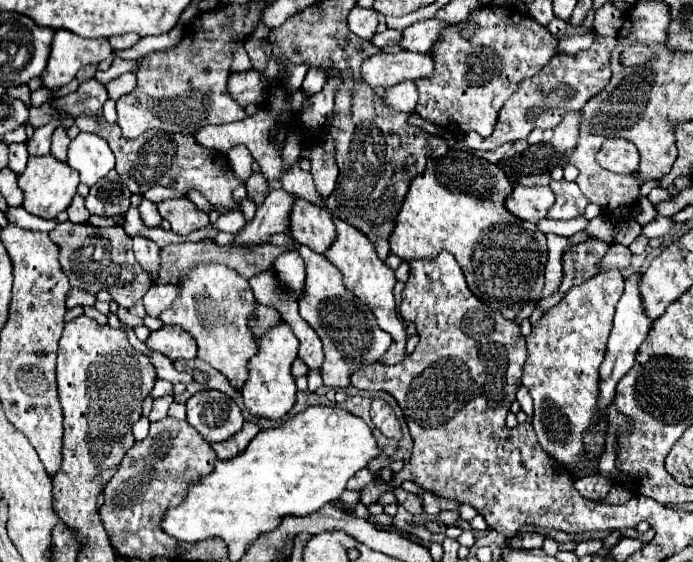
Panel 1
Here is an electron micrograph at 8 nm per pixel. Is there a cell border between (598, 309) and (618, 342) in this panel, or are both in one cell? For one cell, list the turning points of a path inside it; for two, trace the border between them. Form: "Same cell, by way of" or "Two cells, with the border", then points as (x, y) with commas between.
Two cells, with the border (599, 393), (599, 367), (602, 365), (603, 355), (606, 355), (607, 341), (613, 325), (616, 304), (618, 304), (623, 296), (625, 280)

